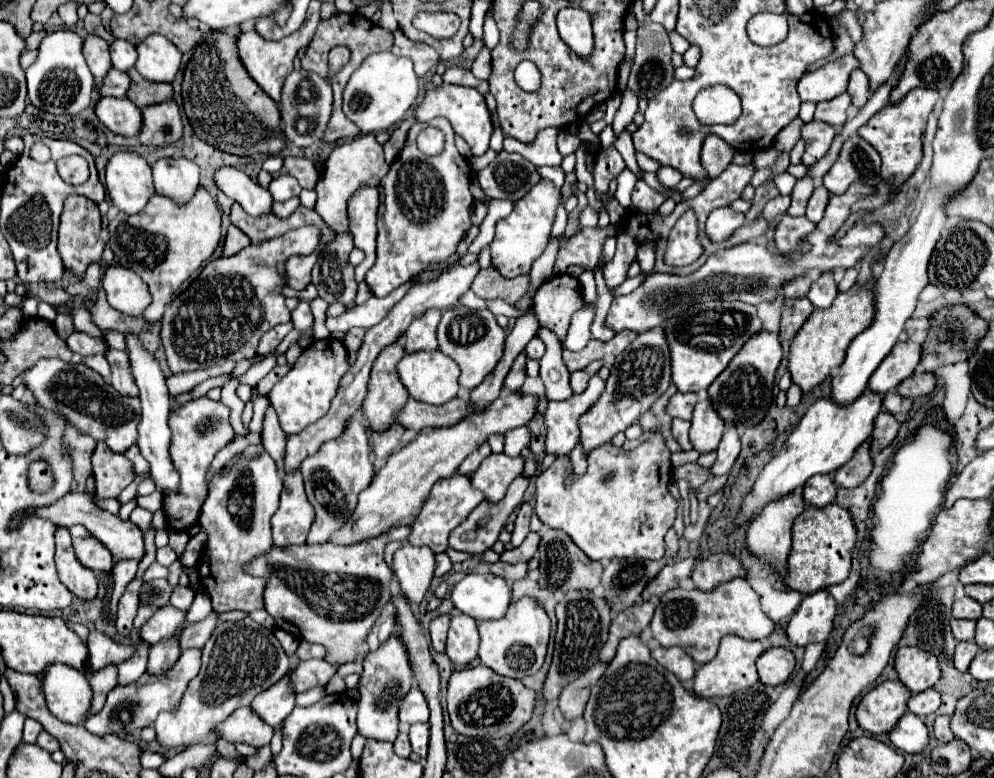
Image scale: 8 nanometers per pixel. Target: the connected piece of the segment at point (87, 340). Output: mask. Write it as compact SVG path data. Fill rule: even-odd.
M73 332L69 338L67 338L67 346L81 354L81 356L89 356L89 354L105 354L107 350L107 344L105 340L101 338L91 338L87 334L81 334L81 332Z

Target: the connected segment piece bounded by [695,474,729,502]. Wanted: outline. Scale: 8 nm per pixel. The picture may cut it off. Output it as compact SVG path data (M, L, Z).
M723 474L723 476L715 476L715 478L709 478L701 488L697 488L697 500L701 502L701 500L707 500L709 496L715 494L720 489L722 489L726 482L727 482L727 476L729 474Z

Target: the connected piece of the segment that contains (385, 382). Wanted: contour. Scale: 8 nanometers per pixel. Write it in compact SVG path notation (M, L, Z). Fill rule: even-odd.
M397 342L395 346L385 348L373 364L369 392L363 400L363 412L369 418L369 428L373 432L381 434L393 426L397 412L407 404L407 390L403 388L395 370L403 354L403 344Z

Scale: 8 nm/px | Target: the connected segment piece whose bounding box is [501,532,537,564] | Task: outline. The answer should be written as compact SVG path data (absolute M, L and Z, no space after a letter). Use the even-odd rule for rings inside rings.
M529 532L529 536L523 540L523 544L519 548L513 548L513 550L507 550L501 554L501 560L503 562L509 562L509 564L517 564L517 562L529 562L537 552L537 534Z

